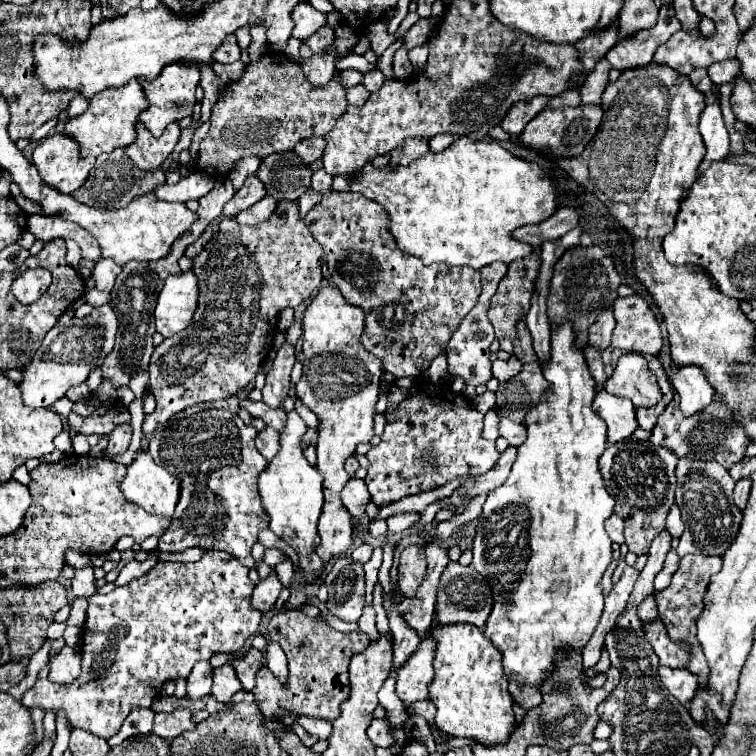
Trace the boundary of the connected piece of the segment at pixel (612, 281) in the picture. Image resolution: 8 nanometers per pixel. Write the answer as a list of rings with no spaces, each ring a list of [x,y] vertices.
[[[574,246],[570,248],[560,262],[556,262],[554,278],[550,282],[550,298],[548,298],[548,318],[552,322],[572,320],[576,330],[576,344],[586,346],[588,328],[600,314],[600,310],[612,306],[616,300],[616,290],[620,286],[620,276],[616,272],[614,260],[608,258],[600,246]]]

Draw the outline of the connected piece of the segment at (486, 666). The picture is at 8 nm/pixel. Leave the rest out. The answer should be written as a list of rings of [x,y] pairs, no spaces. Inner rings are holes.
[[[468,624],[436,626],[430,630],[430,636],[438,642],[436,676],[430,684],[430,700],[436,704],[434,724],[448,736],[472,738],[482,746],[504,744],[516,728],[516,720],[500,650],[492,646],[480,628]]]

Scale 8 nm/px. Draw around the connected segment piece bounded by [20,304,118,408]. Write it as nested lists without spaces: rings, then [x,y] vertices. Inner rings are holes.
[[[110,304],[94,308],[90,316],[72,318],[68,324],[54,326],[40,350],[36,352],[34,360],[22,370],[24,380],[20,384],[22,398],[30,408],[50,408],[56,400],[64,398],[66,392],[82,382],[88,380],[94,368],[100,368],[106,354],[114,348],[114,336],[118,330],[118,320]]]

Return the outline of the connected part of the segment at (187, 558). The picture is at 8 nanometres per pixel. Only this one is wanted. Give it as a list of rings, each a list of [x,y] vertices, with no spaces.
[[[193,547],[185,550],[183,553],[169,553],[159,551],[159,560],[178,561],[178,562],[195,562],[198,561],[204,553],[204,550]]]

